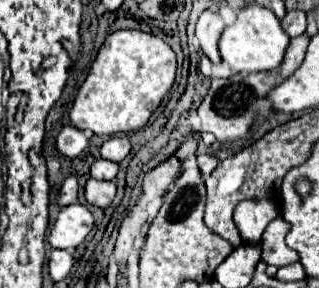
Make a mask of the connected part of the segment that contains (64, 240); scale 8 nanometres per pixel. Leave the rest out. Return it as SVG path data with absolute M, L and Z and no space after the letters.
M70 204L64 206L50 230L48 242L52 248L62 248L62 250L74 250L84 242L84 238L90 234L94 228L94 216L90 210L82 204Z

